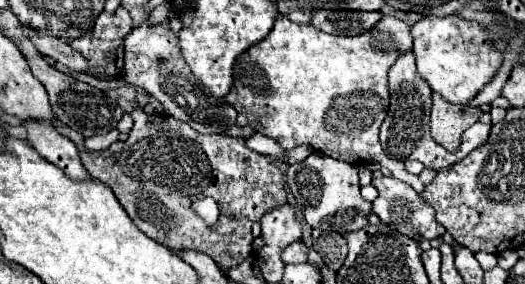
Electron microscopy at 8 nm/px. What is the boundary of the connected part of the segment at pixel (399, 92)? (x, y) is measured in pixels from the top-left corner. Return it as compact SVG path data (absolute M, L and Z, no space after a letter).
M413 52L401 56L389 70L389 90L391 90L391 106L387 112L387 118L381 126L381 144L383 150L387 152L389 158L395 160L419 160L423 162L427 168L433 170L445 170L455 166L459 160L463 160L471 150L483 146L489 138L489 128L487 124L473 124L467 134L463 134L461 138L461 146L455 152L445 150L443 146L439 146L431 134L429 134L429 112L431 112L431 88L429 84L417 74L415 68L415 56Z

